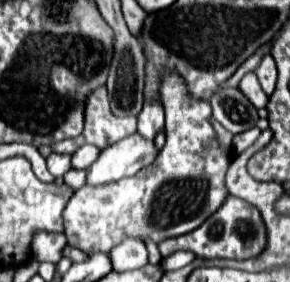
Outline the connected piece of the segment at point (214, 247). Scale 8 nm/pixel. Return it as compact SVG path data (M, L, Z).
M228 196L224 200L224 204L200 228L184 234L184 236L162 240L158 244L158 250L160 250L162 258L166 258L168 254L172 254L176 250L190 250L198 258L244 260L244 258L258 256L264 250L264 240L266 240L266 232L264 232L264 222L260 220L260 212L252 204L246 204L244 200L240 200L236 196Z

